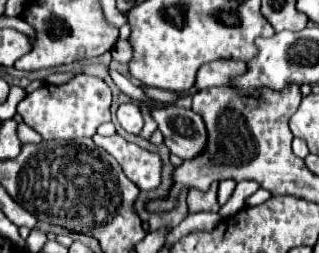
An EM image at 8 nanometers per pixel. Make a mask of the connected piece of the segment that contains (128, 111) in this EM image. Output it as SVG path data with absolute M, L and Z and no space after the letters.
M123 103L123 105L119 105L119 109L117 109L117 119L119 119L119 125L121 125L127 133L139 135L141 129L143 129L143 115L141 115L139 107L133 105L133 103Z

